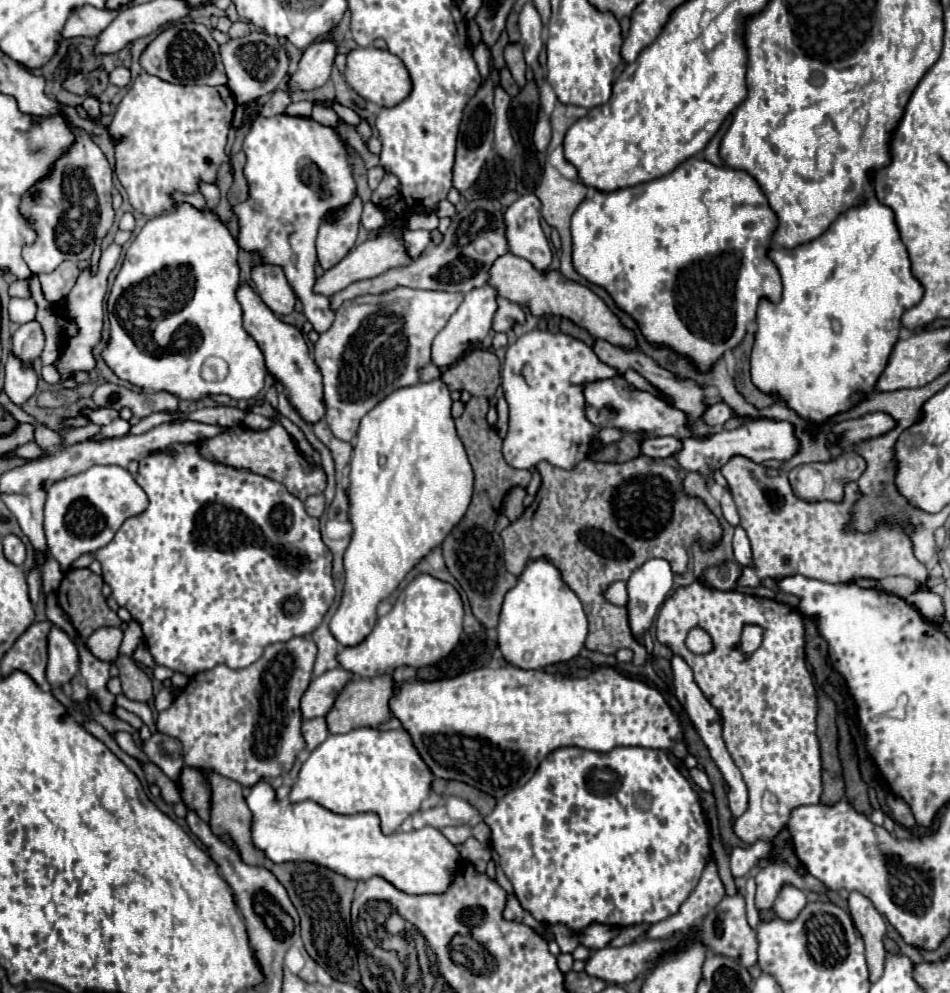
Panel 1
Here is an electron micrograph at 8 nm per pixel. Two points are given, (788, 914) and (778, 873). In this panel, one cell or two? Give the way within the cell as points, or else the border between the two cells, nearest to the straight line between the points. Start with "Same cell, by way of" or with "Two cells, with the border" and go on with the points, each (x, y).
Two cells, with the border (772, 910), (783, 886), (794, 886), (808, 893)

